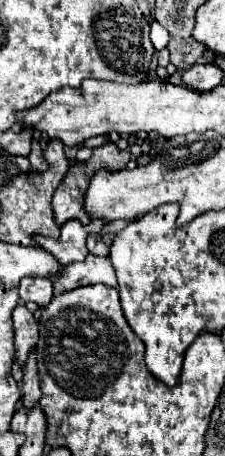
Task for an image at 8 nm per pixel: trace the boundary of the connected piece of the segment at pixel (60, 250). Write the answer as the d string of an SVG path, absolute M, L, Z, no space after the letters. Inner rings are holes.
M95 219L89 225L81 225L79 221L67 221L60 228L60 237L55 239L47 239L47 237L35 237L37 243L47 249L49 253L53 253L53 257L65 265L75 263L75 261L83 261L87 257L87 247L85 247L85 237L87 233L99 232L105 224Z

